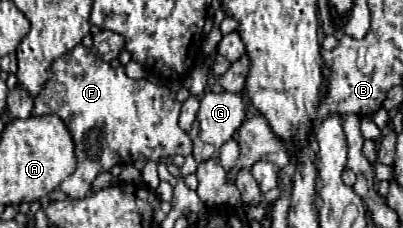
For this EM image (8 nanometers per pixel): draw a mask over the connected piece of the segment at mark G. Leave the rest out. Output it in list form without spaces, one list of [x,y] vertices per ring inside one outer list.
[[[208,92],[200,100],[196,114],[198,132],[190,134],[194,144],[194,160],[204,162],[218,158],[220,146],[232,138],[246,118],[246,102],[242,94]]]

